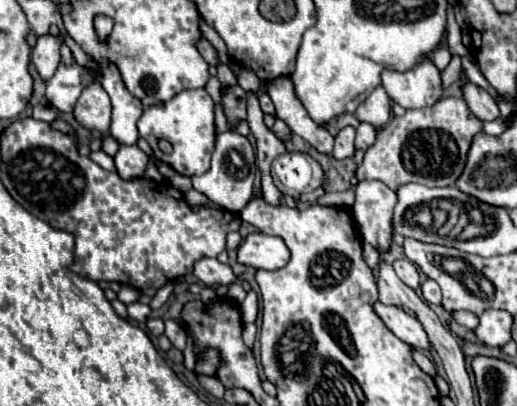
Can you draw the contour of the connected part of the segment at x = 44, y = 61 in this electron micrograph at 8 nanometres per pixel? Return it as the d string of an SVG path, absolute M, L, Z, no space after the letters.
M43 35L43 37L39 37L37 45L31 51L31 63L35 65L35 69L37 69L39 77L43 79L43 83L47 83L55 75L55 71L61 63L59 45L61 45L59 37Z

